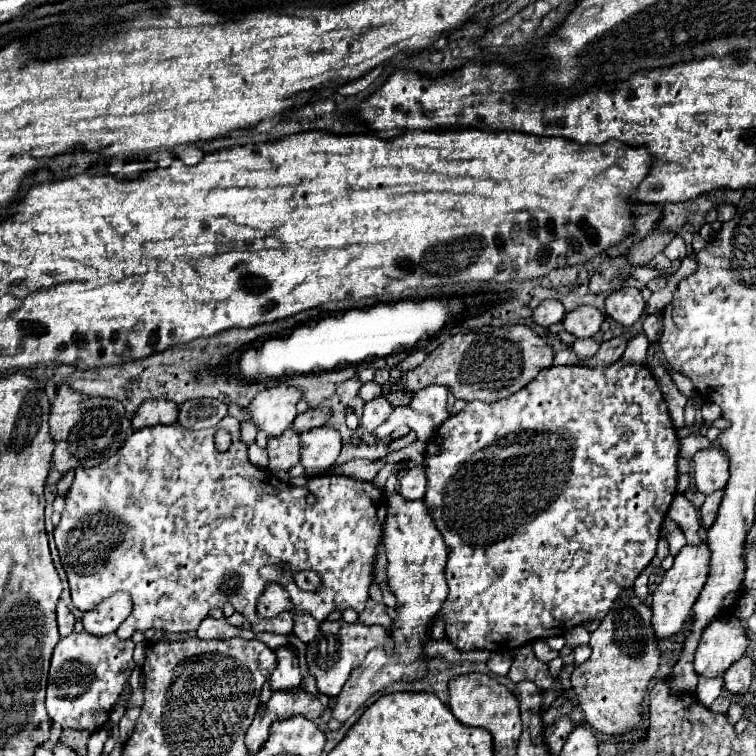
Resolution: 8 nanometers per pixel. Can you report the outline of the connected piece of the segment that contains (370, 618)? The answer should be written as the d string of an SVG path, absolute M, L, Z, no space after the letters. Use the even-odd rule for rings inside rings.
M370 600L366 604L366 610L358 614L358 622L364 626L374 626L374 624L382 626L386 632L390 632L390 628L392 628L392 620L386 614L386 606L378 604L374 600Z

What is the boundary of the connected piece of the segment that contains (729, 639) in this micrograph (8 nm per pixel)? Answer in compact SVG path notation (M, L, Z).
M714 618L702 632L696 656L694 670L702 676L720 676L732 662L740 660L746 652L748 640L744 626L738 618Z

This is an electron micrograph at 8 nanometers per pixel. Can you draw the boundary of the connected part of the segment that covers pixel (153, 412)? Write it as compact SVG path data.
M148 400L136 410L132 418L132 428L142 430L148 426L156 426L156 424L174 424L176 420L178 420L176 404L168 400Z

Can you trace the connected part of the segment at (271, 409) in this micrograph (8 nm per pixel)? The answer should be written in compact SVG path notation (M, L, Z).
M278 384L266 388L256 394L256 398L248 404L250 420L258 430L264 430L266 436L280 436L286 428L290 428L296 418L296 404L300 400L300 390Z

